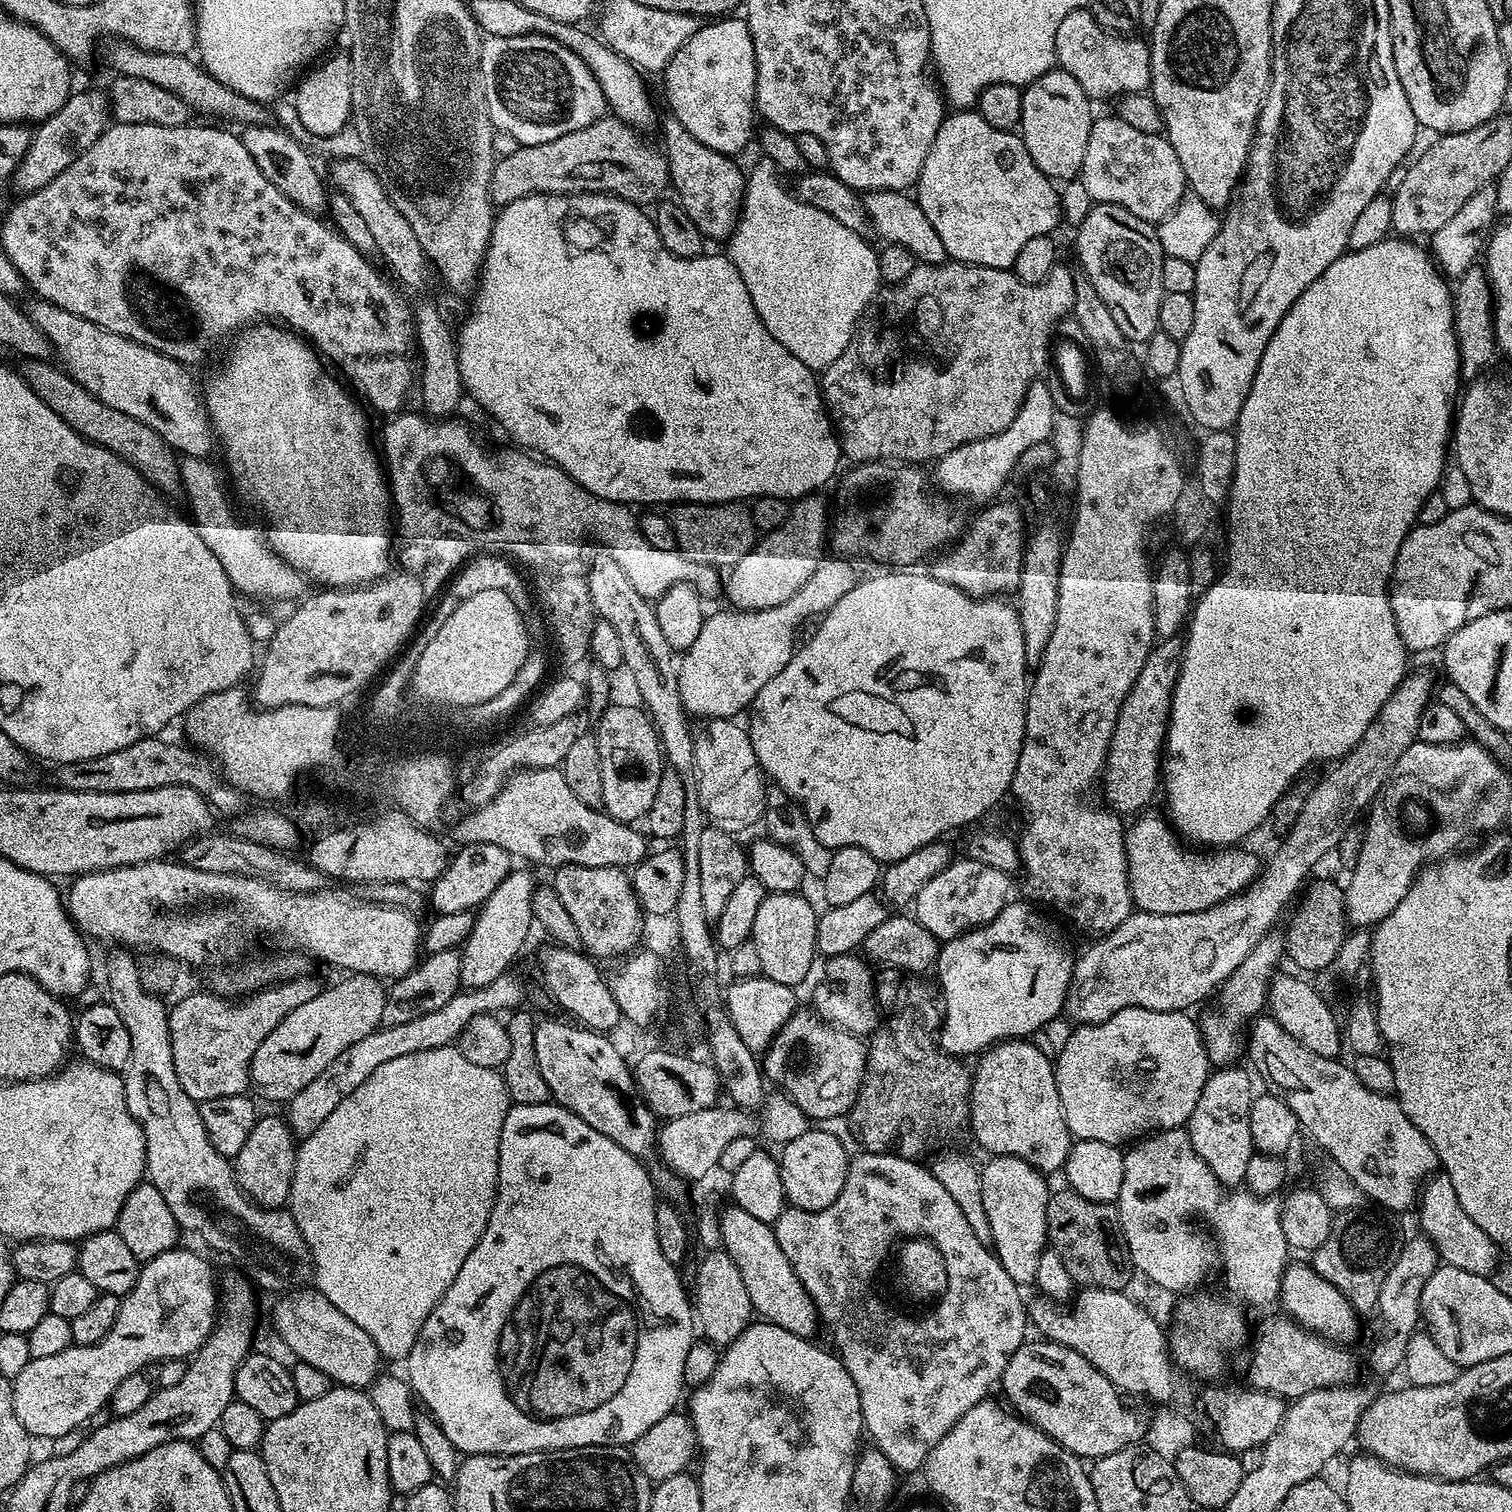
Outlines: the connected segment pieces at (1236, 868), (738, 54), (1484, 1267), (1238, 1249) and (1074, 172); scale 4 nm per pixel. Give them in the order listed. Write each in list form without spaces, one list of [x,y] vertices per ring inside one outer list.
[[[1152,810],[1145,811],[1133,819],[1137,819],[1133,824],[1127,825],[1124,834],[1130,894],[1133,905],[1139,911],[1150,914],[1190,914],[1210,910],[1249,888],[1259,876],[1262,860],[1254,853],[1243,852],[1240,846],[1187,852],[1176,829],[1163,815],[1160,816],[1155,816]]]
[[[716,18],[705,26],[697,27],[694,35],[687,40],[676,51],[676,53],[668,59],[668,65],[664,67],[662,79],[664,79],[664,96],[668,99],[667,111],[678,118],[678,122],[682,122],[682,126],[686,126],[686,130],[690,130],[690,134],[694,134],[694,138],[698,138],[698,142],[702,142],[702,146],[710,146],[710,150],[718,150],[723,156],[735,157],[736,152],[740,152],[748,144],[748,139],[753,139],[754,128],[752,132],[752,119],[757,119],[756,110],[756,63],[754,62],[754,44],[750,38],[750,30],[748,29],[747,19],[728,20],[732,18]]]
[[[1436,1174],[1425,1183],[1418,1201],[1419,1212],[1419,1231],[1433,1244],[1443,1263],[1470,1274],[1491,1277],[1498,1263],[1496,1243],[1486,1235],[1482,1226],[1474,1222],[1474,1218],[1470,1218],[1470,1214],[1466,1214],[1466,1210],[1462,1210],[1462,1202],[1458,1202],[1458,1194],[1454,1194],[1448,1176]]]
[[[1171,1128],[1165,1132],[1157,1132],[1149,1135],[1147,1138],[1141,1139],[1139,1142],[1133,1143],[1131,1147],[1124,1152],[1124,1173],[1122,1174],[1122,1190],[1119,1191],[1119,1198],[1116,1201],[1117,1212],[1120,1215],[1120,1224],[1124,1230],[1124,1240],[1128,1248],[1128,1255],[1133,1267],[1148,1276],[1154,1283],[1168,1290],[1182,1290],[1184,1288],[1195,1289],[1214,1266],[1219,1262],[1222,1264],[1222,1272],[1227,1288],[1238,1297],[1241,1301],[1248,1301],[1254,1304],[1264,1304],[1279,1295],[1281,1274],[1287,1267],[1288,1258],[1286,1252],[1289,1253],[1290,1247],[1285,1242],[1285,1235],[1282,1234],[1282,1226],[1280,1225],[1280,1205],[1281,1201],[1276,1198],[1257,1198],[1253,1192],[1247,1190],[1229,1190],[1225,1185],[1220,1183],[1218,1178],[1214,1178],[1214,1174],[1210,1170],[1210,1166],[1206,1166],[1206,1162],[1202,1162],[1202,1158],[1194,1150],[1194,1146],[1190,1142],[1187,1131],[1184,1128]]]
[[[1057,66],[1044,72],[1042,78],[1030,82],[1022,91],[1022,118],[1018,135],[1023,140],[1034,166],[1042,170],[1053,182],[1072,182],[1080,176],[1083,159],[1086,155],[1086,144],[1089,141],[1094,113],[1093,101]]]

